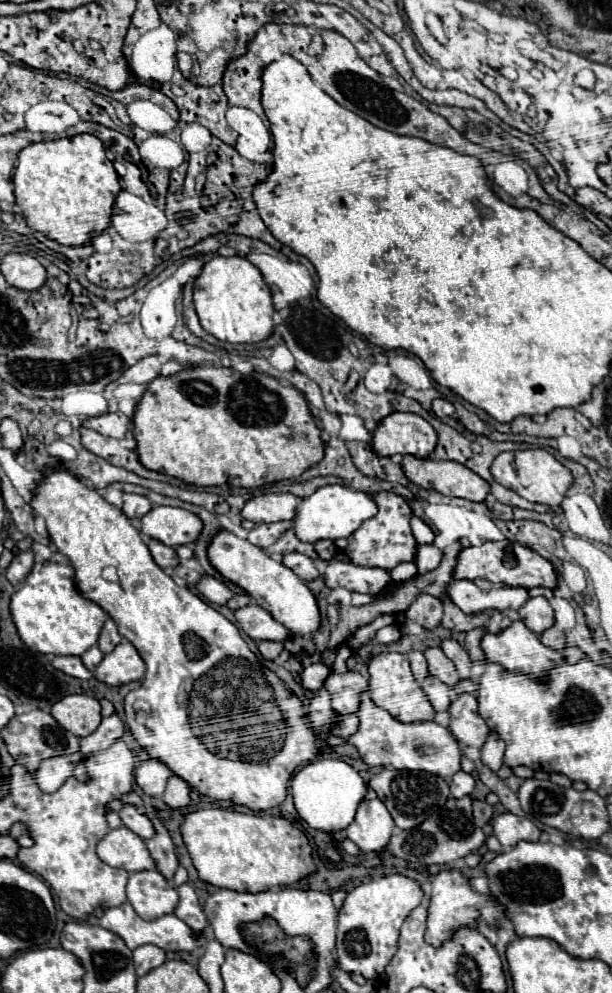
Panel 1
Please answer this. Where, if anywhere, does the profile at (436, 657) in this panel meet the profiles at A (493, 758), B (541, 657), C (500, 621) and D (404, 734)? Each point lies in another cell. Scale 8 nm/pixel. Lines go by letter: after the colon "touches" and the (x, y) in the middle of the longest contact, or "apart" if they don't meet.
A: apart
B: apart
C: apart
D: apart

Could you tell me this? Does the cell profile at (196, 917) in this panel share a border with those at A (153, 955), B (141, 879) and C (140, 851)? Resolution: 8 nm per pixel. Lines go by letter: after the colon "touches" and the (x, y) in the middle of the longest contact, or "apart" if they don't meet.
A: apart
B: touches (178, 899)
C: apart

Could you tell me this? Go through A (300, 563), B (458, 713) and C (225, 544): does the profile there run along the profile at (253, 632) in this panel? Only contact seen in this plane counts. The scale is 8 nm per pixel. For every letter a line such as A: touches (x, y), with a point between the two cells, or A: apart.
A: apart
B: apart
C: touches (272, 616)

